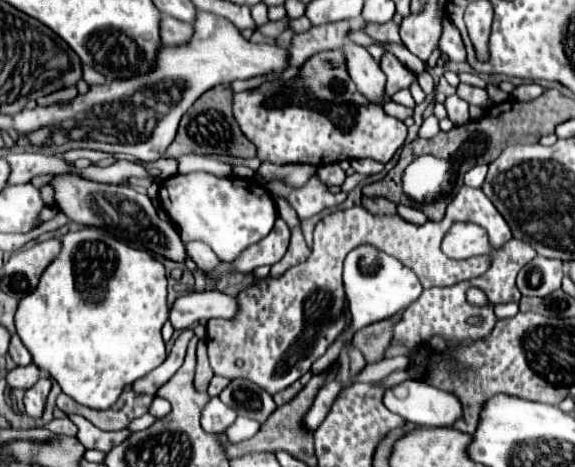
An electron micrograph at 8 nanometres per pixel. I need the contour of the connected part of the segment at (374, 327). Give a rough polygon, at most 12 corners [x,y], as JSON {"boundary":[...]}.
{"boundary":[[402,311],[358,329],[354,345],[368,363],[382,359]]}

